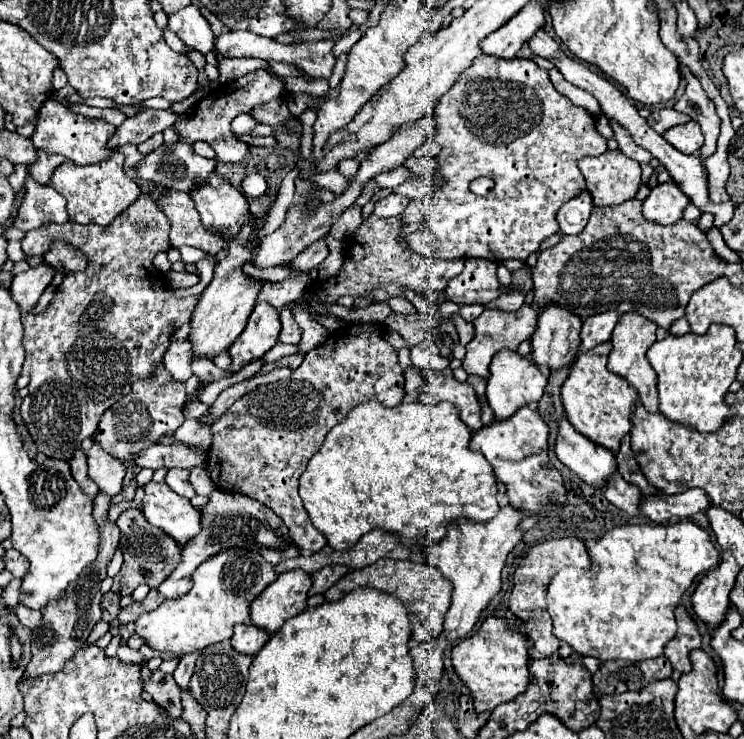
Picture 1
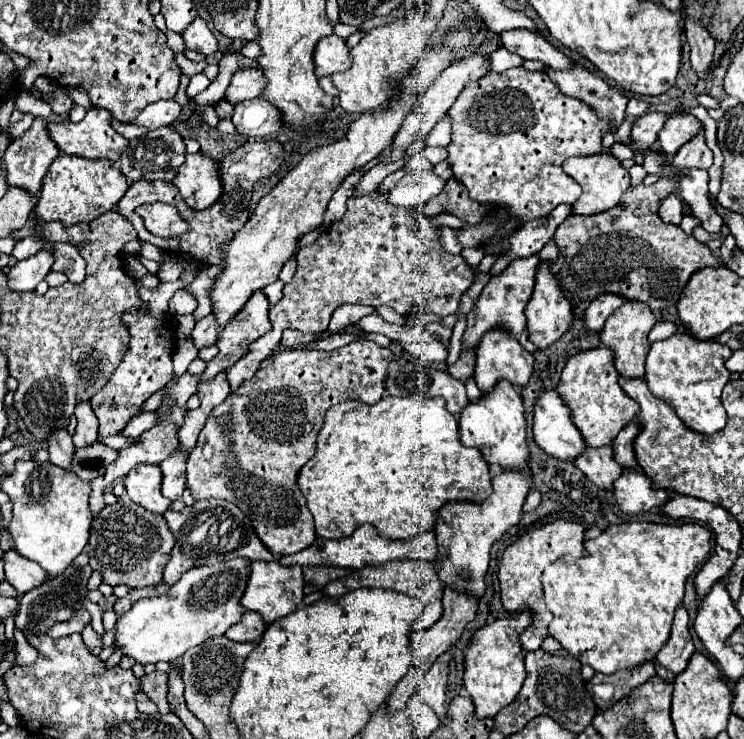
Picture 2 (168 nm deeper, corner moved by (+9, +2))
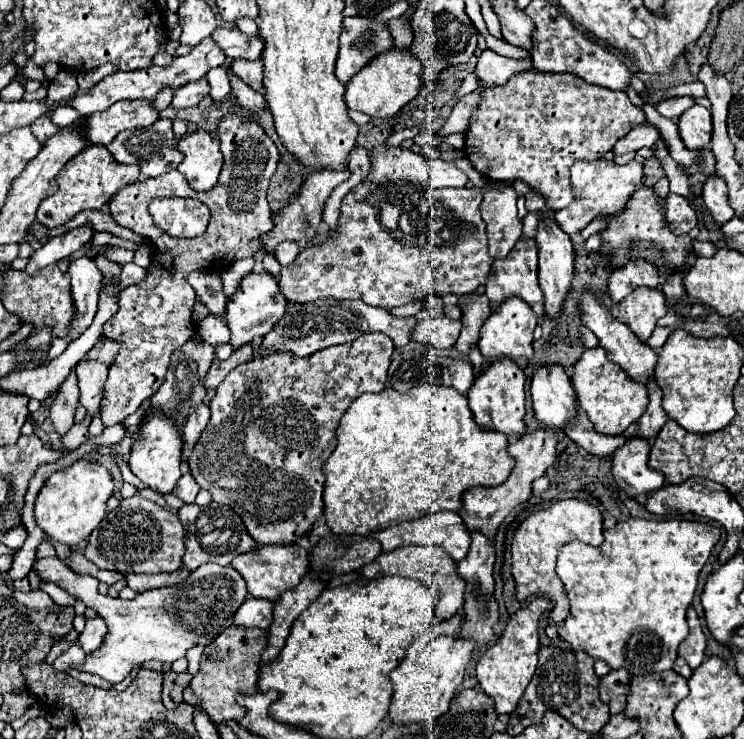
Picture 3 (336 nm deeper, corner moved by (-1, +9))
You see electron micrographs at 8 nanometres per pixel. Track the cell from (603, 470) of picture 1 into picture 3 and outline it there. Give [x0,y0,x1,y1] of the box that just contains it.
[531,365,577,431]

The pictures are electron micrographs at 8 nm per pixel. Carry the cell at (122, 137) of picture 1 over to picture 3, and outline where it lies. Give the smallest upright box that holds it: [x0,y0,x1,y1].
[171,77,209,109]

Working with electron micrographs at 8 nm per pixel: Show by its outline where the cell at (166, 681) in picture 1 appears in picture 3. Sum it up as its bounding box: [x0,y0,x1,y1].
[163,671,193,709]

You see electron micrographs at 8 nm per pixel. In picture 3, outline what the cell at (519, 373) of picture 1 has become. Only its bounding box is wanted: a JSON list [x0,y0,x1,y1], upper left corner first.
[479,299,537,361]

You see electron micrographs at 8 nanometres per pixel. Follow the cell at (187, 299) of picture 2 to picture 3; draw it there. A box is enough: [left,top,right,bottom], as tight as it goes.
[221,257,255,297]

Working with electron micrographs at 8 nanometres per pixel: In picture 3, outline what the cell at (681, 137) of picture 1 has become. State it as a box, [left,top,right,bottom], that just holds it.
[677,105,711,149]

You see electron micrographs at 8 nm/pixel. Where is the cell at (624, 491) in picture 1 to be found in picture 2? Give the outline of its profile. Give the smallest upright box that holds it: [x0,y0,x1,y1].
[575,446,621,490]

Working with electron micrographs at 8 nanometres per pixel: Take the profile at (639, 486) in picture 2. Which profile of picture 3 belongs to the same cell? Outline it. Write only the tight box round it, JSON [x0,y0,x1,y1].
[611,439,665,499]

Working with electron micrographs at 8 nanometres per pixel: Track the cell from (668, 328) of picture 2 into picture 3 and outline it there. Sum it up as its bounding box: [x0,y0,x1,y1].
[647,327,673,349]

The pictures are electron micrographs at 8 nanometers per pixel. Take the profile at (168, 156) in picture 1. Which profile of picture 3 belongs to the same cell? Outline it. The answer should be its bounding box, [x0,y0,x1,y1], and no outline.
[107,119,183,177]

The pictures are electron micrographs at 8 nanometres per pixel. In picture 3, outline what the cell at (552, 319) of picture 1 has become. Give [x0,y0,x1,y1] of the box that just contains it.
[535,217,575,319]

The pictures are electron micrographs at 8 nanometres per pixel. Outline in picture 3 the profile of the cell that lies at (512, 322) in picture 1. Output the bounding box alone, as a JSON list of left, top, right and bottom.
[485,237,543,309]

